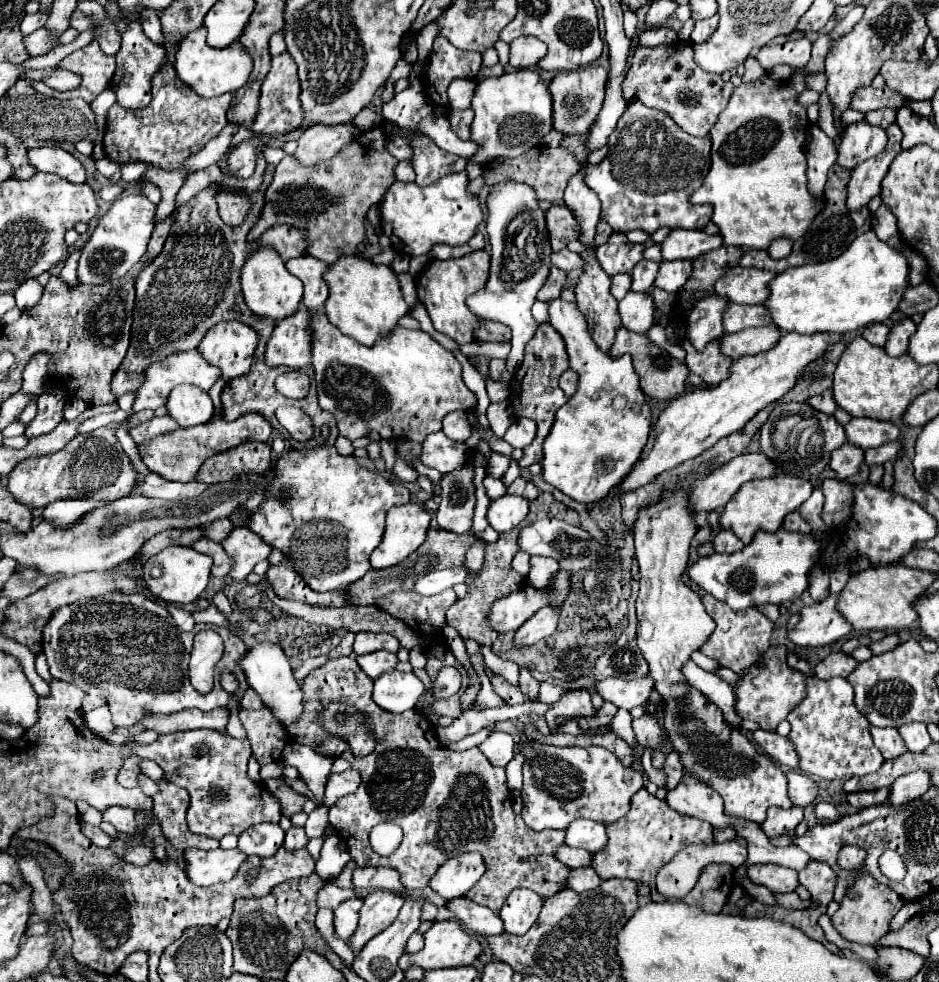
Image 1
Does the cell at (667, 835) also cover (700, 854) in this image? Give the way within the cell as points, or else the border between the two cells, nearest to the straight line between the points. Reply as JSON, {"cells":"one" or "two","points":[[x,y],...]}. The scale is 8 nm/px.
{"cells":"two","points":[[657,875],[669,861],[674,860],[675,855],[681,849],[692,844],[710,844],[710,842],[714,842]]}

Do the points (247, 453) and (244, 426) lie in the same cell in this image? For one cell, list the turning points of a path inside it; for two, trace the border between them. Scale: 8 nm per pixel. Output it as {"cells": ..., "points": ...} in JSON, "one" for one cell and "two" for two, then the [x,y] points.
{"cells":"two","points":[[194,480],[199,467],[212,456],[246,442],[269,443]]}

